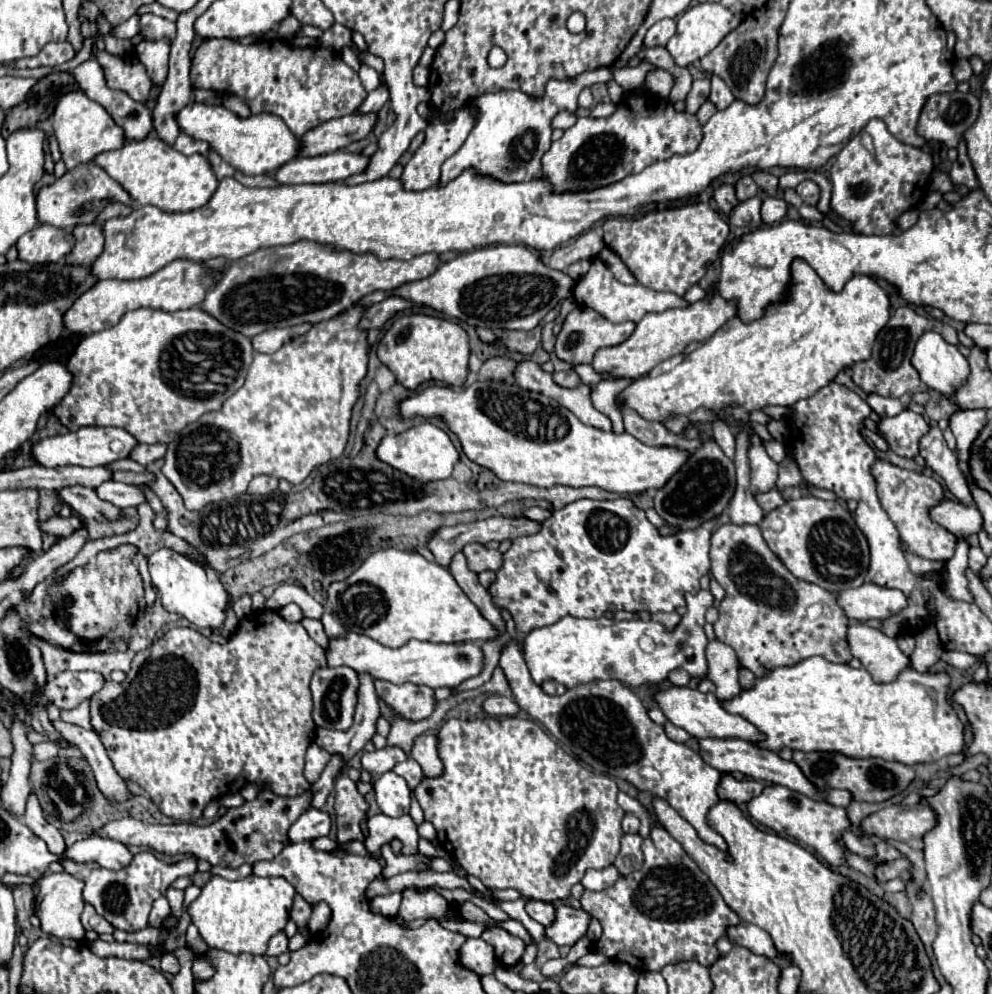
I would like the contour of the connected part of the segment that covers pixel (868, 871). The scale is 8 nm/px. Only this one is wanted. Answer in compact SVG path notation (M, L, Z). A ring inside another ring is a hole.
M849 850L845 852L845 857L849 866L874 879L874 869L876 867L876 863L862 858Z

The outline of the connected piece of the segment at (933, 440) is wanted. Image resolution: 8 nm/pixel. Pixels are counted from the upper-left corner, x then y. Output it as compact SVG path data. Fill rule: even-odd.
M932 427L928 435L920 439L920 455L926 459L928 469L938 473L944 481L948 491L966 507L974 505L974 499L970 495L966 477L958 471L956 453L952 453L942 437L942 431L938 427Z

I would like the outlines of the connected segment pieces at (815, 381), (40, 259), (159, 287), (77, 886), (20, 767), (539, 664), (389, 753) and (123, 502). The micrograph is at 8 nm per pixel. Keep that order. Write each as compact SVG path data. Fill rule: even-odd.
M796 259L792 263L792 287L790 297L782 303L770 305L762 319L746 325L738 317L730 319L710 339L706 339L696 351L674 355L656 365L648 375L632 381L622 393L616 395L618 409L632 409L646 421L666 421L676 415L690 415L704 407L718 413L720 421L730 417L736 423L750 421L750 413L768 405L794 405L800 399L812 397L820 387L834 381L834 377L858 363L870 359L872 343L878 331L890 319L890 301L878 283L866 275L852 277L840 293L832 293L810 269L808 263Z
M38 225L26 235L22 235L16 243L18 259L26 263L54 263L62 255L66 255L74 245L74 239L68 231L50 227L50 225ZM64 233L64 243L62 243ZM64 247L64 253L62 253Z
M178 259L166 265L164 269L156 271L150 277L136 279L136 281L118 281L118 279L104 279L96 281L88 291L84 291L74 305L64 313L64 329L72 333L98 333L104 329L114 327L118 319L134 309L140 307L150 307L150 309L160 309L160 311L180 311L180 309L190 309L196 307L202 299L204 293L214 285L214 279L206 275L206 269L202 263L196 261L186 261Z
M66 871L46 873L40 879L40 893L36 897L36 917L40 919L42 931L46 935L54 935L60 939L76 939L76 941L84 939L84 927L80 923L80 913L84 907L82 889L84 889L84 883Z
M14 721L12 729L12 743L14 743L14 755L12 755L12 769L10 779L2 785L2 807L10 811L16 817L24 815L26 799L30 795L30 757L32 757L32 745L26 739L28 729L22 725L22 721Z
M700 589L696 595L686 595L686 615L682 617L682 623L674 631L666 631L660 623L656 621L642 621L642 619L632 619L632 621L614 621L608 617L600 619L576 619L572 615L566 615L558 619L552 625L532 629L524 641L522 641L522 653L524 661L530 669L532 681L536 685L542 685L542 681L552 679L568 689L580 683L590 683L594 679L618 679L624 685L644 685L644 683L662 683L668 673L676 667L686 669L692 677L706 677L706 657L704 649L708 645L708 639L704 635L704 613L706 609L714 603L714 595L708 589Z
M384 747L384 749L362 755L362 769L370 771L374 777L380 777L386 771L390 771L398 761L404 761L404 759L406 759L406 753L402 749Z
M112 479L104 481L100 487L96 487L96 493L100 499L106 499L106 501L118 505L120 509L136 507L146 501L138 487L128 485L128 483L120 483L120 481L112 481Z

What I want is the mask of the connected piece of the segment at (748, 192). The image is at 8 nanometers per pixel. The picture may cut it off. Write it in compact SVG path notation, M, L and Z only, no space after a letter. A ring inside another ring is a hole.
M744 175L738 183L736 183L736 197L740 201L746 201L750 197L754 197L758 193L758 185L754 183L754 179L750 175Z

